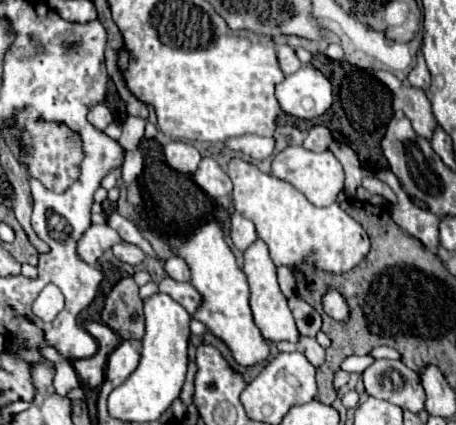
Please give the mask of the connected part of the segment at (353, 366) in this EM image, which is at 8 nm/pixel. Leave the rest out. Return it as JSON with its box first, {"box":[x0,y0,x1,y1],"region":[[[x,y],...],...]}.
{"box":[341,356,372,374],"region":[[[350,356],[344,360],[341,369],[349,373],[361,374],[362,370],[364,370],[370,362],[372,362],[372,358],[368,358],[368,356]]]}

